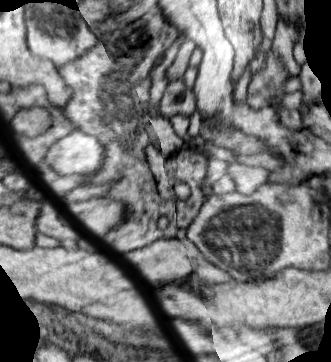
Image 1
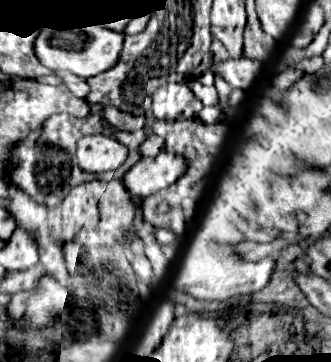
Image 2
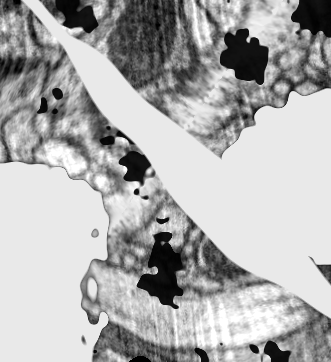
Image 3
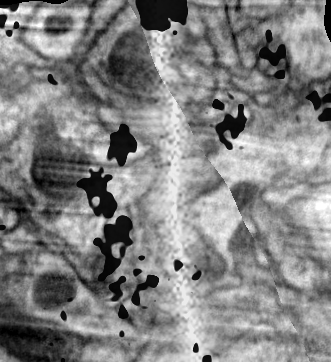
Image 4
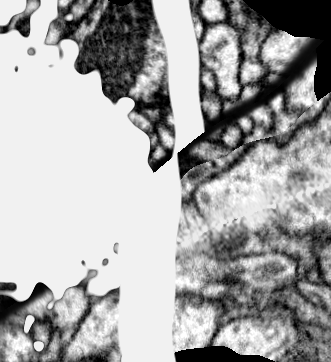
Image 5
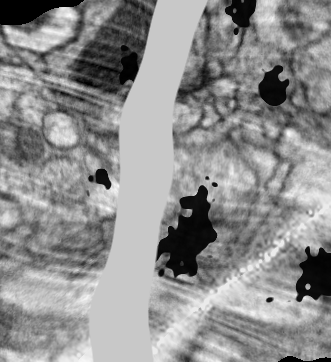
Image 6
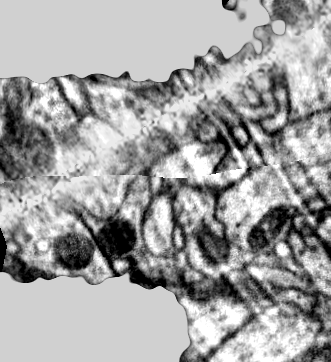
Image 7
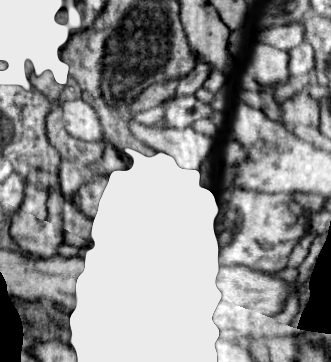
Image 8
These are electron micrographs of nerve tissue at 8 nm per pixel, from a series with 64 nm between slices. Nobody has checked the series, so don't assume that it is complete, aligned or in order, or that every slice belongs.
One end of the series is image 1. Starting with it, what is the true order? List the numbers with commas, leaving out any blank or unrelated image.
1, 8, 3, 6, 2, 5, 4, 7

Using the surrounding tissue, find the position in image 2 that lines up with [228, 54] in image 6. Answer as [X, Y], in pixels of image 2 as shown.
[233, 34]

